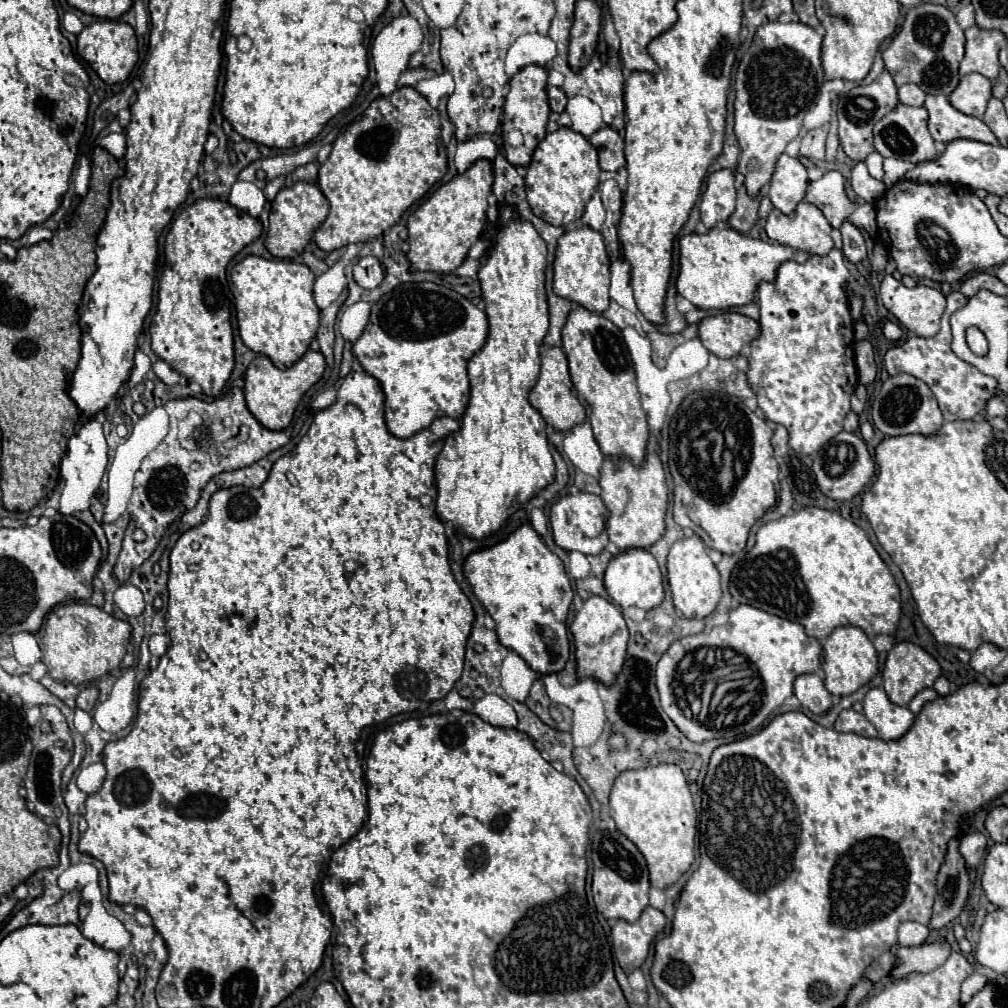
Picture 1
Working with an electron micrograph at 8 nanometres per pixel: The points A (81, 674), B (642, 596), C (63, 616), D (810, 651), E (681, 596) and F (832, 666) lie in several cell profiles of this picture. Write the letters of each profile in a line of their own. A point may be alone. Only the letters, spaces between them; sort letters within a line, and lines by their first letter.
A C
B
D
E
F

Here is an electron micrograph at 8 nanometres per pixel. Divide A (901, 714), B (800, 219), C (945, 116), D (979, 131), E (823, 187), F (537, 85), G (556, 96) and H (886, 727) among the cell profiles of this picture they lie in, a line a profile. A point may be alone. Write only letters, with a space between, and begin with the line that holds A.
A H
B
C D
E
F
G

